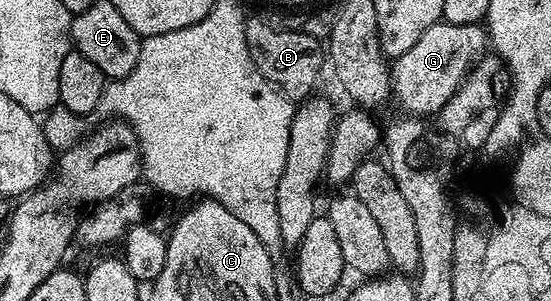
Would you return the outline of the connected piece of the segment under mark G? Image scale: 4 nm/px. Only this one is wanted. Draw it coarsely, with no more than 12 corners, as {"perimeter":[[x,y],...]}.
{"perimeter":[[480,24],[430,26],[391,61],[391,99],[435,117],[489,47]]}

